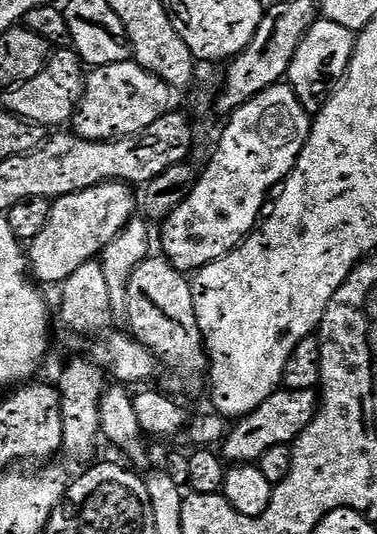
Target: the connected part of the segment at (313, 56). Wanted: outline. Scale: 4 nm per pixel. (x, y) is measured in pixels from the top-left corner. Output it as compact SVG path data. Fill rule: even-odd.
M322 17L305 33L297 53L293 53L293 65L289 65L286 82L294 89L295 96L303 103L309 113L318 113L331 98L333 92L347 78L347 70L353 57L356 32L345 29Z

